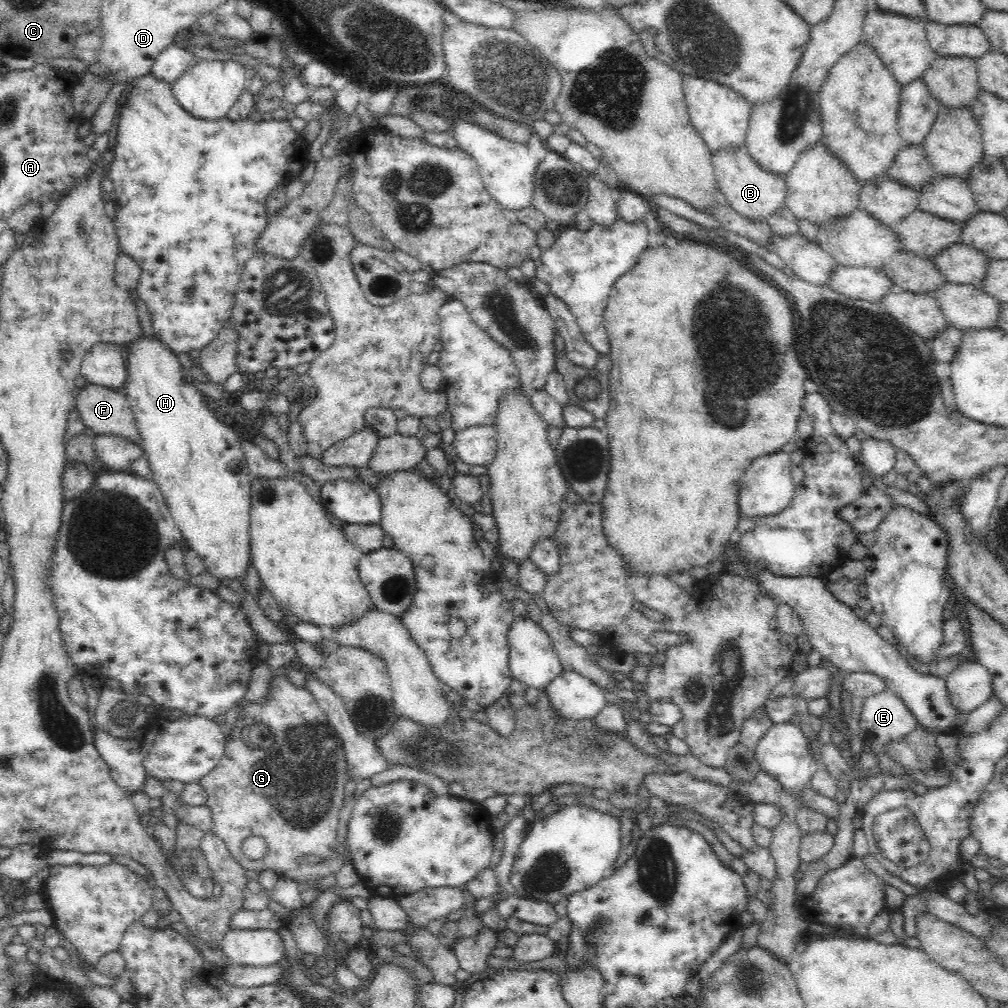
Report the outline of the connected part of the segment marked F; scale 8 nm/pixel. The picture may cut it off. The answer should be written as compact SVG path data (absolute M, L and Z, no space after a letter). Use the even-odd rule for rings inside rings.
M87 384L86 388L75 393L75 408L80 413L83 424L93 436L116 436L130 440L134 445L141 446L144 453L144 444L138 432L137 420L132 412L133 408L128 406L128 399L122 390L114 390Z

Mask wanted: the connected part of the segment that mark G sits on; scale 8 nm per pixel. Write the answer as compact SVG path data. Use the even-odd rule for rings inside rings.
M275 674L274 681L269 690L270 700L266 703L264 703L263 700L250 703L246 708L239 711L239 715L235 721L235 727L233 728L230 737L228 737L225 742L224 756L206 776L202 777L202 780L199 782L199 784L203 786L204 791L206 791L206 795L208 795L208 802L206 802L205 806L212 811L214 828L212 828L211 832L218 836L218 838L224 840L226 847L228 847L228 851L230 851L230 855L232 855L234 860L245 868L247 873L250 870L260 872L264 869L272 869L278 875L295 880L298 884L321 881L325 885L332 882L336 872L338 872L345 863L345 860L337 854L338 843L336 840L336 833L339 825L338 814L340 813L341 808L344 808L345 785L349 779L343 743L337 735L335 728L330 726L324 711L318 707L316 699L312 697L312 693L310 693L306 687L297 688L288 678ZM248 836L261 836L266 841L268 852L266 852L266 854L259 860L249 860L241 850L243 842ZM309 855L316 856L322 862L307 864L307 862L305 862L305 857Z

